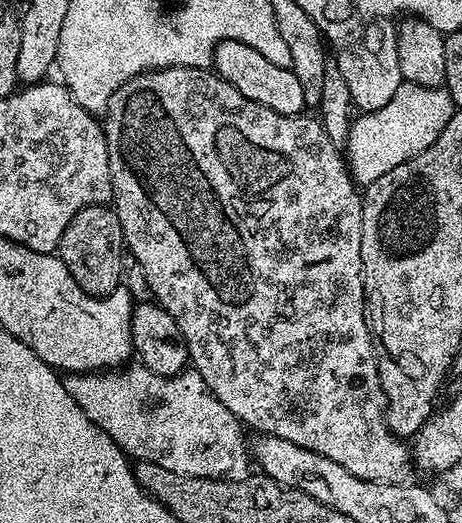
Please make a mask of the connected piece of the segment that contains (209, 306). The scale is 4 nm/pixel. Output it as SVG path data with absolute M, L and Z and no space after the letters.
M161 67L154 71L144 71L141 75L135 75L113 97L107 102L105 112L105 122L103 123L103 132L107 134L107 148L109 149L109 173L111 174L111 190L113 192L113 209L121 221L123 230L123 241L126 250L133 258L139 262L139 267L143 270L143 275L147 278L147 283L151 286L154 302L165 308L169 317L177 321L177 329L181 329L181 337L187 346L189 363L194 370L205 381L212 395L218 397L221 405L229 409L235 418L239 420L244 428L252 432L281 437L285 441L293 441L293 445L301 445L301 449L309 449L313 453L321 453L321 457L329 457L329 461L337 461L353 477L373 481L374 483L402 483L406 484L407 479L413 472L413 460L408 444L394 435L392 431L387 430L387 398L383 396L383 386L379 380L379 360L377 358L377 347L373 342L373 336L369 330L369 316L365 310L365 296L363 293L363 266L361 265L361 229L363 228L363 200L360 192L357 190L357 184L348 170L348 161L344 152L329 141L329 133L325 133L322 123L318 118L307 119L306 114L301 115L282 115L249 97L245 97L233 85L229 85L220 75L215 74L214 70L201 67Z

